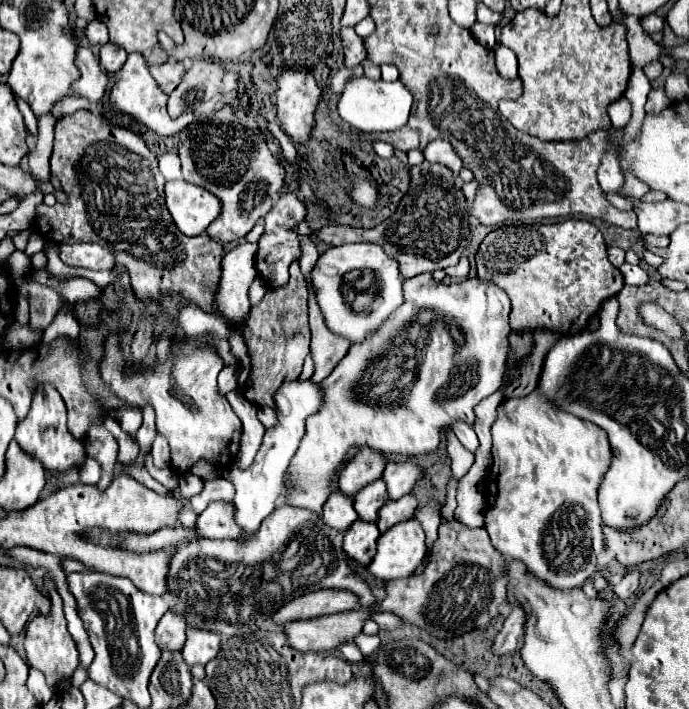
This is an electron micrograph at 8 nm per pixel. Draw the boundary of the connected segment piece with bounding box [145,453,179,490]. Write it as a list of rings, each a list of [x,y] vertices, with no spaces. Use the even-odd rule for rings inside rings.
[[[150,453],[145,458],[145,468],[155,480],[167,489],[174,490],[179,486],[179,479],[170,468],[159,470],[154,467]]]

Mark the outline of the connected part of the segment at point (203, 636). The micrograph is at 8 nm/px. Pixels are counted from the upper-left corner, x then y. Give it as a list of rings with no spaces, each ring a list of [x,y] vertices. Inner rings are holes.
[[[188,628],[188,638],[182,648],[182,656],[190,666],[194,664],[206,666],[220,652],[220,644],[222,644],[220,634],[200,628]]]

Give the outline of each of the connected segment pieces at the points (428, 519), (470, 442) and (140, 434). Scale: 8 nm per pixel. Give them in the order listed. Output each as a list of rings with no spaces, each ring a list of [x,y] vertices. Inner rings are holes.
[[[430,502],[428,506],[424,506],[424,508],[418,508],[416,510],[416,514],[414,514],[418,520],[420,520],[420,524],[422,524],[422,528],[424,528],[424,532],[426,535],[426,555],[422,561],[422,563],[415,569],[412,575],[422,574],[425,567],[428,564],[428,558],[431,553],[431,549],[433,547],[434,541],[438,538],[438,526],[440,526],[440,514],[438,514],[438,508],[436,508],[436,502]]]
[[[456,422],[456,424],[452,426],[452,430],[454,430],[456,438],[462,442],[462,446],[464,446],[466,450],[476,452],[476,448],[478,448],[478,436],[476,436],[476,432],[474,432],[472,426],[468,426],[466,422],[462,422],[462,424]]]
[[[144,408],[142,412],[144,412],[144,422],[142,422],[140,430],[136,432],[136,438],[138,438],[138,442],[140,442],[140,456],[138,456],[138,460],[134,462],[136,466],[144,466],[144,454],[146,454],[146,450],[150,450],[152,440],[154,440],[154,436],[156,436],[154,412],[152,412],[150,408]]]

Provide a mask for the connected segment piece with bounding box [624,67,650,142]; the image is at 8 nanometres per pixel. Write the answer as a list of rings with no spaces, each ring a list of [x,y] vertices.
[[[638,67],[632,68],[632,73],[628,82],[628,90],[626,90],[626,98],[632,102],[632,120],[624,126],[626,128],[626,134],[624,134],[624,142],[628,138],[634,138],[634,134],[638,132],[638,128],[642,126],[642,120],[644,120],[644,102],[646,102],[646,96],[650,92],[650,82],[644,74],[643,70]]]

